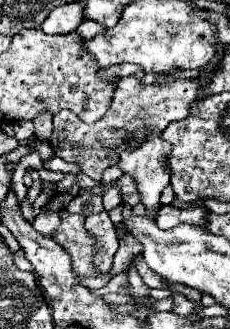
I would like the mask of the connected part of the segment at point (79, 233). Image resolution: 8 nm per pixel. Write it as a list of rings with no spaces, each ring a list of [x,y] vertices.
[[[61,210],[61,224],[57,226],[51,238],[69,252],[73,272],[79,278],[79,284],[83,284],[89,290],[95,290],[95,288],[103,288],[109,282],[109,274],[95,276],[93,238],[87,236],[83,222],[85,216],[69,214],[67,210]]]

